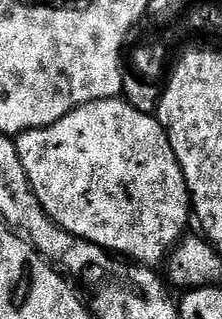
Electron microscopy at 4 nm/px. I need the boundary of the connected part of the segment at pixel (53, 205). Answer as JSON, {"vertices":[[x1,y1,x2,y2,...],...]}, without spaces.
{"vertices":[[109,97,103,101,93,101,87,105,81,105,79,109,73,109,71,113,64,115,64,119,52,123,47,129,30,129,27,133,17,134,16,144,20,163,24,163,24,171,28,175,28,183,32,187,36,199,40,199,46,214,64,231,68,231,93,245,99,245,101,249,106,250,111,255,121,255,131,262,147,267,157,266,157,261,165,262,168,254,177,246,183,234,187,232,186,224,192,221,192,202,182,168,172,151,172,143,157,116,144,111,136,111,136,107,132,107,124,99]]}

